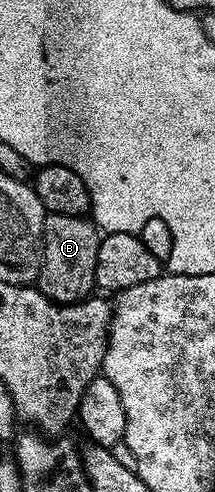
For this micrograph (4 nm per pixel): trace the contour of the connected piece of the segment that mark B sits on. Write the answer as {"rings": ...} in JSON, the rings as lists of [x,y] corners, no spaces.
{"rings":[[[52,215],[43,220],[43,268],[38,290],[57,303],[77,303],[92,294],[97,269],[97,249],[101,232],[90,218],[82,215]]]}

